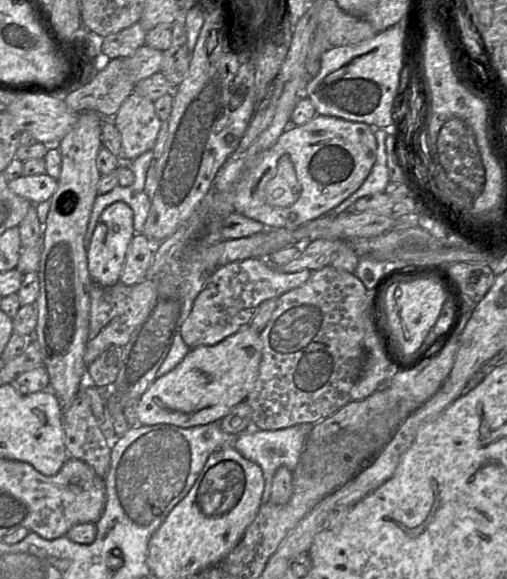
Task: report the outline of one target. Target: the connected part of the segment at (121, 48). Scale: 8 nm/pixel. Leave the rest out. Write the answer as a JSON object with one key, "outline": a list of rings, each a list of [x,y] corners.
{"outline":[[[136,23],[101,40],[101,54],[106,60],[128,58],[145,45],[147,32]]]}

